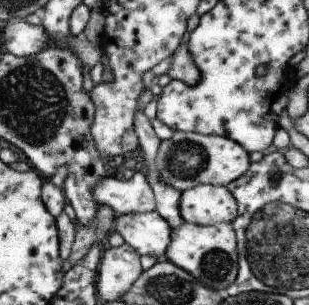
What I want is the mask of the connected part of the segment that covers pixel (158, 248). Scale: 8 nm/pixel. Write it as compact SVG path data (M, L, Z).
M156 210L117 215L115 228L123 236L124 242L137 250L140 256L149 254L158 261L165 258L172 228Z

